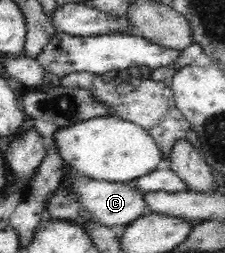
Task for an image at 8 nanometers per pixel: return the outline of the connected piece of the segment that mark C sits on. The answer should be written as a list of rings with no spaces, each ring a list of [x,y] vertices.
[[[78,172],[72,173],[72,177],[70,177],[70,179],[68,179],[68,183],[66,183],[66,189],[63,189],[63,187],[61,187],[61,181],[60,181],[60,187],[58,187],[58,191],[56,191],[56,193],[54,193],[54,197],[52,197],[52,199],[50,199],[50,201],[48,201],[48,203],[46,203],[46,208],[48,208],[49,213],[50,213],[50,219],[66,219],[67,221],[70,222],[76,222],[76,224],[84,227],[85,229],[85,225],[90,222],[91,218],[96,219],[99,222],[102,222],[102,224],[104,225],[108,225],[108,226],[113,226],[113,225],[128,225],[128,223],[132,223],[134,221],[136,221],[136,219],[139,219],[140,217],[143,217],[144,215],[149,215],[151,213],[150,210],[150,206],[148,206],[148,204],[146,204],[146,198],[144,198],[145,193],[138,190],[138,188],[136,188],[136,180],[132,180],[131,182],[126,182],[126,183],[118,183],[118,182],[109,182],[109,181],[100,181],[100,180],[96,180],[96,179],[90,179],[86,176],[82,176],[81,174],[79,174]]]

